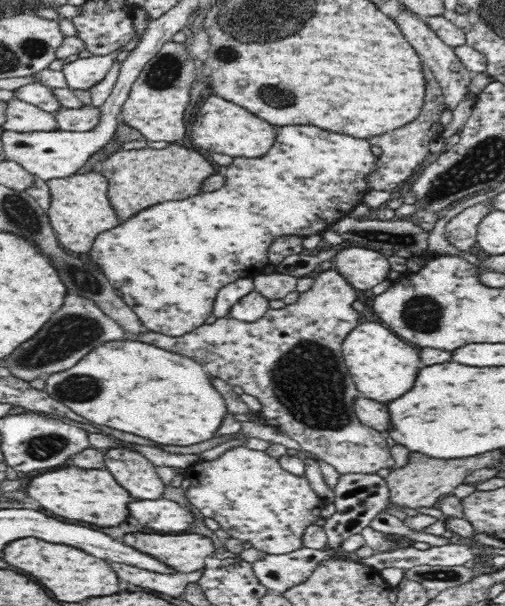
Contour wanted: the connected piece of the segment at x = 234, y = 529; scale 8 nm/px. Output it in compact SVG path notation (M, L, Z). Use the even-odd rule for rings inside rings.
M236 447L235 449L230 449L226 451L222 457L218 457L216 461L199 461L197 464L193 464L191 467L188 467L186 473L184 474L185 478L190 480L190 486L184 490L186 500L192 504L197 510L202 513L204 517L210 517L210 519L214 519L217 521L220 529L226 531L230 538L234 538L242 543L250 543L251 547L259 551L260 555L284 555L301 547L304 547L302 541L302 536L308 527L314 525L318 518L320 518L320 511L322 511L326 506L326 501L320 498L312 486L310 482L307 480L305 476L298 476L288 471L285 471L280 465L277 459L274 457L268 457L265 451L251 451L246 447Z

